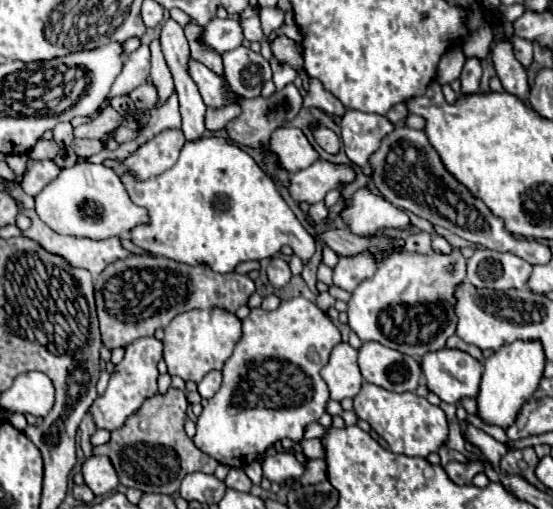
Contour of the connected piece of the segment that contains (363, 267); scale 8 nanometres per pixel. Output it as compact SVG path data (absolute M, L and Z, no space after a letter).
M364 250L364 254L354 254L340 258L334 268L334 286L352 292L364 278L370 278L378 270L378 258Z

